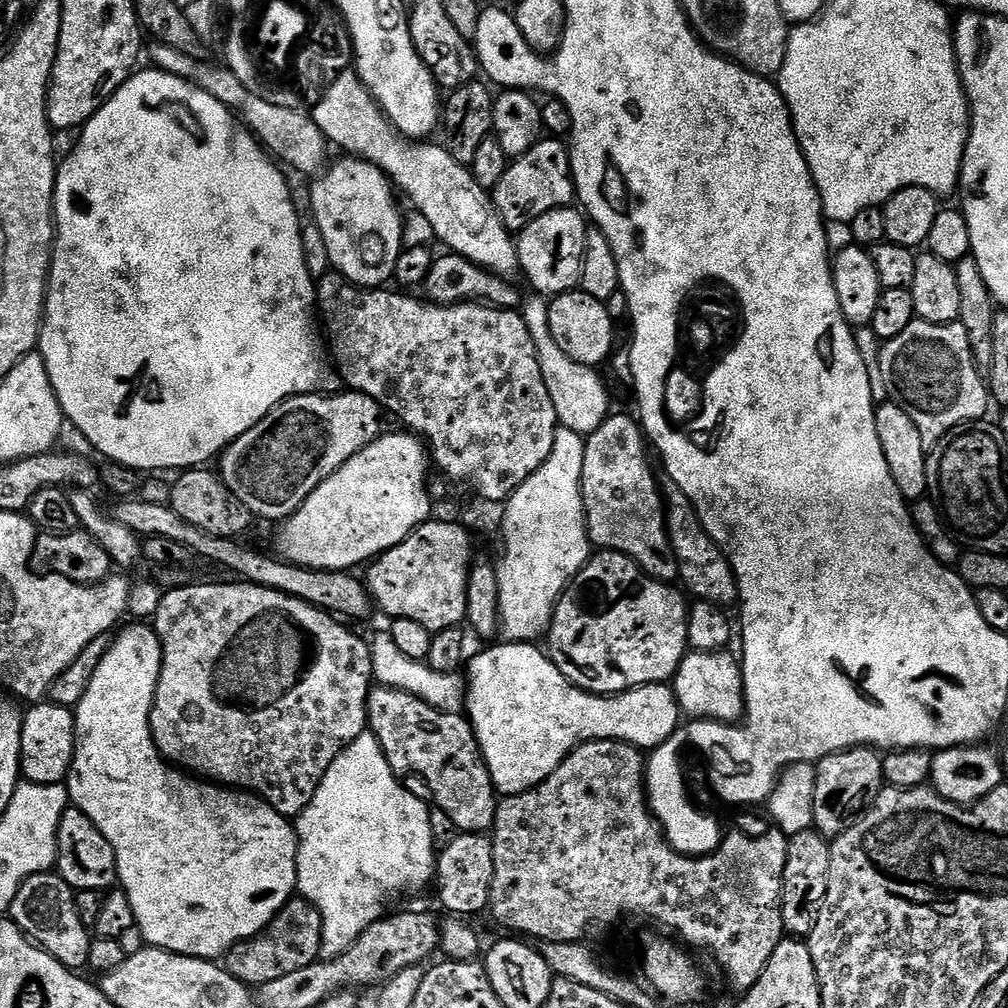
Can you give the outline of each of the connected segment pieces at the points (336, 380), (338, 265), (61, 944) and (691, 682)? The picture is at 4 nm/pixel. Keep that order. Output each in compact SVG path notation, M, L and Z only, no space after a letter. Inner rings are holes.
M151 70L129 76L128 80L101 108L88 119L88 123L79 129L80 141L72 148L72 153L65 160L59 161L56 170L56 198L54 201L54 223L56 226L56 239L52 246L52 266L48 269L46 281L46 295L44 297L44 322L40 326L40 343L38 351L46 362L46 370L50 374L50 382L54 386L54 394L60 403L67 423L72 424L101 452L105 461L122 464L130 469L135 469L140 474L160 474L163 468L176 468L187 470L197 466L207 465L207 460L215 461L220 453L232 444L246 430L250 430L270 410L274 410L289 396L311 396L313 394L336 394L341 391L342 381L336 373L330 359L330 353L322 339L321 329L318 327L318 312L316 307L316 280L307 272L306 259L303 254L302 221L296 213L296 204L292 201L292 192L284 181L281 169L274 163L273 157L258 143L255 136L248 131L243 123L238 122L232 109L226 107L218 98L210 98L206 90L186 82L169 72Z
M344 159L348 160L338 161L332 169L329 167L313 186L311 219L321 231L331 267L348 279L349 284L379 288L393 279L396 263L405 247L405 217L402 212L400 216L400 208L392 197L394 185L382 169L367 160Z
M55 871L39 872L22 882L18 894L14 894L10 919L32 943L62 962L64 968L87 969L94 936L82 918L78 918L76 892Z
M689 651L674 677L674 695L681 713L692 718L736 722L744 714L744 674L739 659L722 652Z

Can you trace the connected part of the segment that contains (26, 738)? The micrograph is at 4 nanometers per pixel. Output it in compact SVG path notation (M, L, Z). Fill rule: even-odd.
M36 702L29 712L23 713L22 738L20 739L20 774L30 784L64 784L72 768L76 753L76 717L73 709L63 708L51 702Z

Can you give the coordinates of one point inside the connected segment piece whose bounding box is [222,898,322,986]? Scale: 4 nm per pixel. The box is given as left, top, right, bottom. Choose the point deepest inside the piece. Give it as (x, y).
(293, 938)

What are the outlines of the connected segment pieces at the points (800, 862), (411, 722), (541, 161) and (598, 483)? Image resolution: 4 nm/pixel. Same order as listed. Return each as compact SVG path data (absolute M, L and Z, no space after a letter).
M815 828L802 830L802 834L788 837L786 870L782 878L782 922L785 933L792 938L807 938L818 922L818 910L826 898L826 886L830 886L830 854L832 845L829 837Z
M376 686L368 693L368 728L378 738L393 772L397 774L417 772L428 783L428 792L433 800L431 803L450 816L457 833L488 834L496 827L498 793L492 784L490 770L486 766L484 755L480 753L478 738L467 715L460 712L440 712L434 706L402 690Z
M541 138L534 147L526 150L524 156L517 156L509 163L506 174L502 174L498 186L491 189L490 195L492 205L495 206L496 213L500 215L500 221L513 234L520 233L526 225L534 222L534 218L542 218L542 214L546 214L550 210L569 207L577 199L569 145L560 138Z
M609 415L584 441L582 498L588 538L597 549L626 554L647 576L672 582L680 571L664 525L662 484L648 461L650 444L644 429L632 420Z

